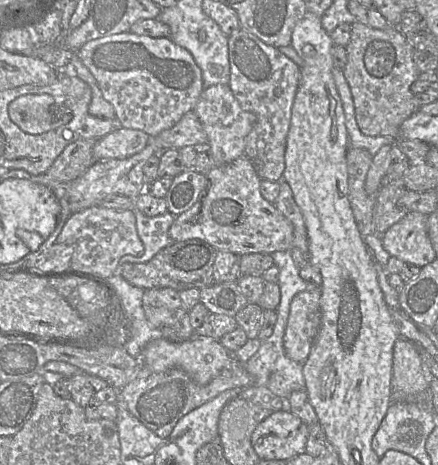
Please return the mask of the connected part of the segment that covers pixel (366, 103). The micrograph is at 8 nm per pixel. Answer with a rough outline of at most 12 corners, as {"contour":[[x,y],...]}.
{"contour":[[357,21],[342,72],[360,131],[399,140],[414,46]]}

